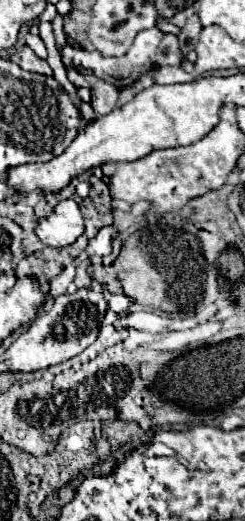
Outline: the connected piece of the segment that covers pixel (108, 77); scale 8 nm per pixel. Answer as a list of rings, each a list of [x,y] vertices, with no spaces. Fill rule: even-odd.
[[[150,28],[150,30],[142,30],[134,44],[130,46],[130,50],[124,54],[124,56],[118,56],[118,58],[110,58],[110,56],[102,56],[100,52],[86,52],[82,48],[74,48],[70,44],[62,46],[60,48],[60,56],[62,56],[62,62],[64,66],[74,66],[74,68],[86,68],[86,70],[92,70],[96,78],[102,78],[104,82],[116,86],[118,90],[130,86],[132,82],[136,82],[144,72],[152,70],[154,62],[156,62],[156,50],[158,50],[158,44],[162,40],[162,32],[158,28]]]

